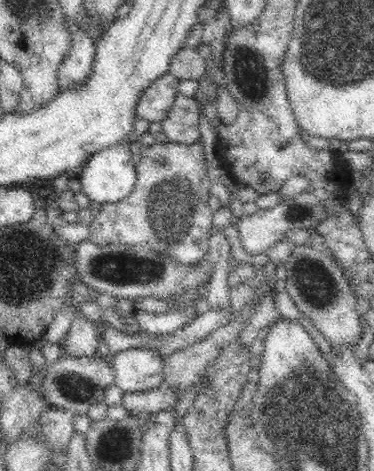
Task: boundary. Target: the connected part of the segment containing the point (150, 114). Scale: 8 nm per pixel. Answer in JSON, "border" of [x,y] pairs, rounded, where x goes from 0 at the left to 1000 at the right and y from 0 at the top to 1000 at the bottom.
{"border":[[[455,155],[382,187],[358,225],[358,244],[388,259],[433,259],[447,246],[463,210],[476,204],[481,172]]]}

